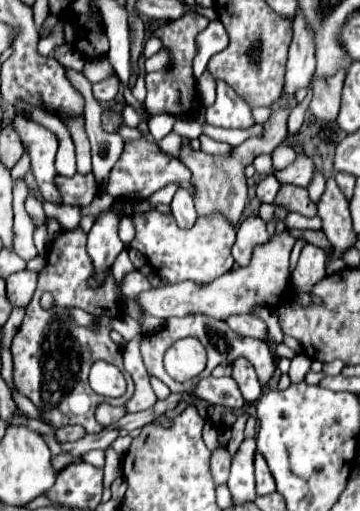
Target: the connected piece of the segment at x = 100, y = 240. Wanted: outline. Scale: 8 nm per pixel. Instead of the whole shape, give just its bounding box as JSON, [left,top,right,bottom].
[87,211,125,289]

